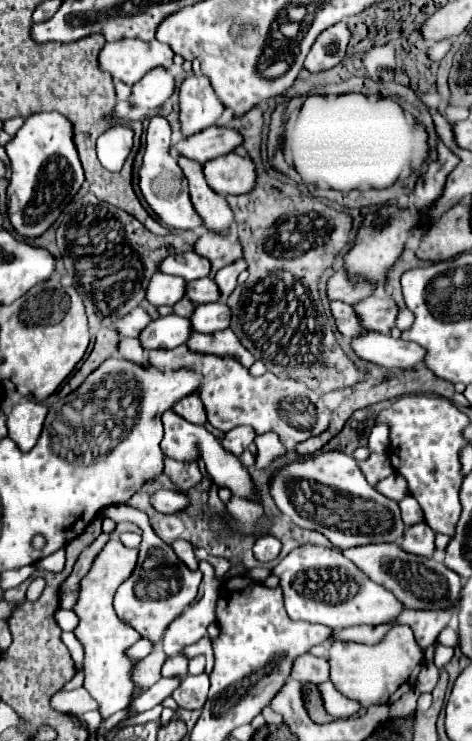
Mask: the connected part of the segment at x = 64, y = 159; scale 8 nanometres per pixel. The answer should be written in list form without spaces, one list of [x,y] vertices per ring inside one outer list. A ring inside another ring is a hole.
[[[58,112],[32,114],[12,142],[6,144],[6,152],[12,162],[10,186],[6,190],[8,222],[14,234],[26,240],[38,238],[56,222],[84,182],[84,172],[72,142],[72,126]]]

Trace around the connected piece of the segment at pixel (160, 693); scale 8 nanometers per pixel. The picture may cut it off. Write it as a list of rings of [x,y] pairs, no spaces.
[[[174,676],[174,678],[160,678],[150,690],[146,690],[140,698],[136,698],[130,706],[130,710],[134,712],[146,712],[150,708],[154,708],[156,704],[160,704],[164,698],[168,698],[178,686],[180,686],[182,678]]]

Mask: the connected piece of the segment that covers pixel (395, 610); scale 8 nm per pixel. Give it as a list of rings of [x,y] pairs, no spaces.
[[[302,544],[294,548],[286,558],[282,558],[280,564],[274,566],[272,574],[280,578],[286,612],[292,620],[326,624],[328,628],[340,630],[362,624],[390,624],[400,616],[400,612],[404,612],[402,602],[398,602],[390,590],[374,584],[358,566],[354,566],[354,562],[344,558],[336,548]]]

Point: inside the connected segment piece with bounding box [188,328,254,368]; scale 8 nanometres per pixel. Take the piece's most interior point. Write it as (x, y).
(225, 343)

